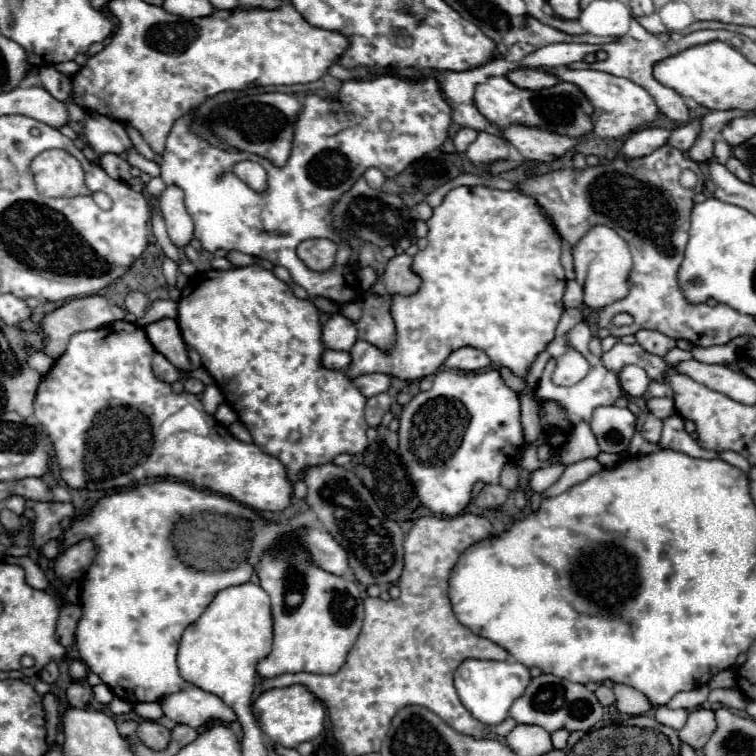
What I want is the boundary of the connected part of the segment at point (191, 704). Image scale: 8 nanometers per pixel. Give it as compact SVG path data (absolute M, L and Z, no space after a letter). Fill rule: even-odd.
M195 686L165 696L165 700L161 700L161 708L167 718L171 718L177 724L187 724L191 728L199 728L211 720L237 720L235 712L229 706L225 706L225 702L219 696Z

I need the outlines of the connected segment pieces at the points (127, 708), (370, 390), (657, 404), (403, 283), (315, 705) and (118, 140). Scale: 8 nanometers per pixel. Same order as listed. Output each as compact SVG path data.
M115 697L108 705L109 709L114 715L127 714L133 710L134 705L125 700Z
M363 374L359 378L353 380L353 384L361 390L363 396L371 398L371 396L377 396L381 392L387 392L389 386L391 386L391 378L387 374Z
M649 398L647 410L659 418L667 418L673 412L673 400L671 398Z
M397 254L385 262L383 274L369 288L375 296L393 296L393 294L413 294L419 290L419 276L411 272L411 256Z
M299 684L287 686L287 688L265 690L253 702L253 714L255 714L261 730L275 744L281 744L287 748L297 748L301 742L313 740L323 732L323 720L325 720L323 704L305 686L299 686Z
M87 112L87 120L83 124L85 136L89 146L101 156L101 154L123 154L133 148L125 126L117 120L111 120L107 116L99 116L93 112Z

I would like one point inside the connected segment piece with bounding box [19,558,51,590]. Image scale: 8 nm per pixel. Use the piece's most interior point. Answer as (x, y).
(36, 577)

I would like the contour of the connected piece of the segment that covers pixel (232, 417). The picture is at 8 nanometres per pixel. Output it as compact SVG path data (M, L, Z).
M219 406L217 412L215 412L215 420L219 420L225 426L229 426L229 424L233 424L237 420L237 414L229 406Z

